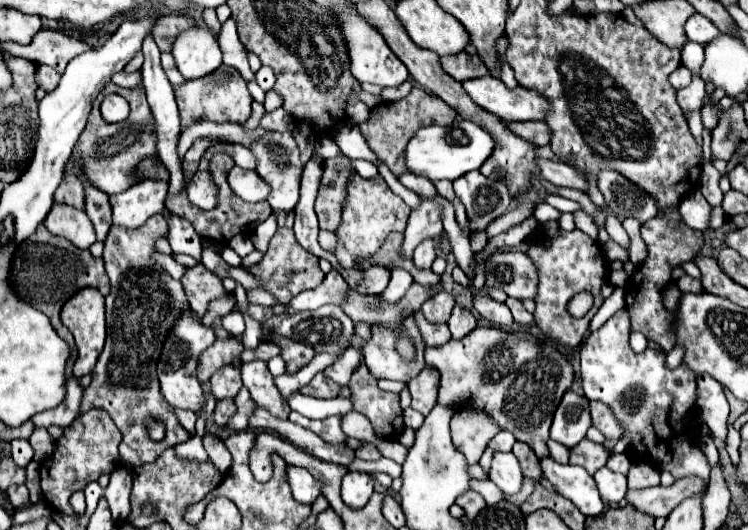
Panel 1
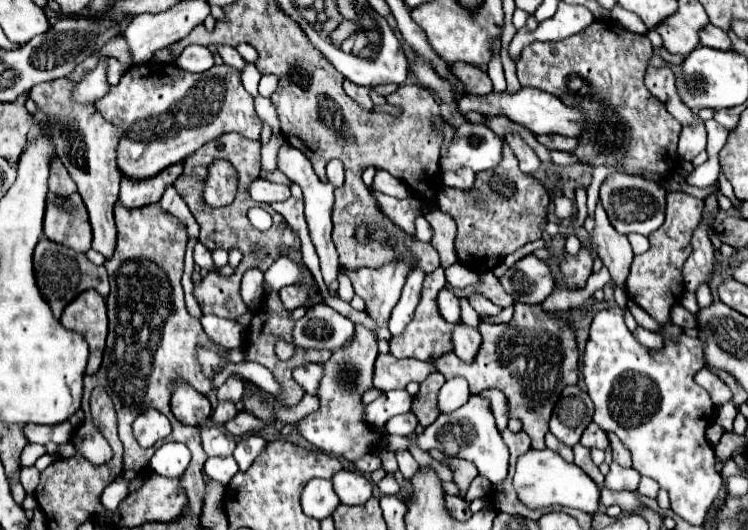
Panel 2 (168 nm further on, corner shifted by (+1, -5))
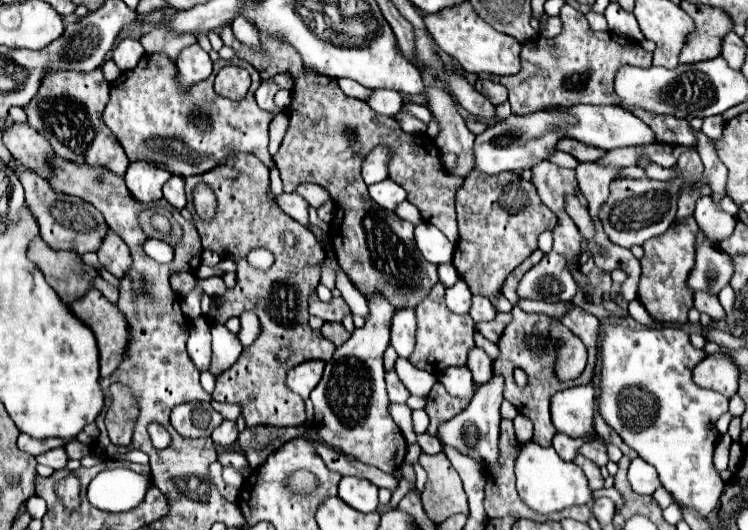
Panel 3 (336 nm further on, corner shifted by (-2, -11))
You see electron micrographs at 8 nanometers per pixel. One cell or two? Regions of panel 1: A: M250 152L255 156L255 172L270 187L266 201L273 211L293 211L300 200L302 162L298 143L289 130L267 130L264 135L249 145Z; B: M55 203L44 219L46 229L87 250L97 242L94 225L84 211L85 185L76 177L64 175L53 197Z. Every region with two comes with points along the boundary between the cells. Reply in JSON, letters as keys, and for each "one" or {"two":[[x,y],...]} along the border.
{"A":"one","B":{"two":[[54,203],[68,204],[83,211]]}}

